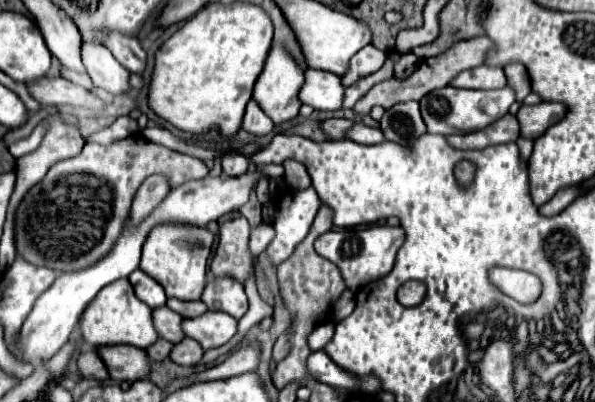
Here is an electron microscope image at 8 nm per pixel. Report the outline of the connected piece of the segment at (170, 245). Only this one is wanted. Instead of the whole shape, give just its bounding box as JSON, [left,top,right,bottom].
[140,223,214,301]

